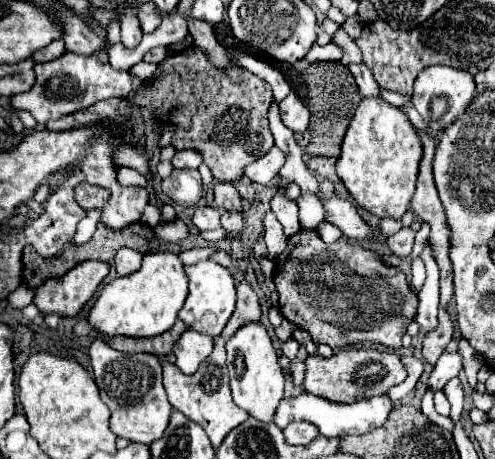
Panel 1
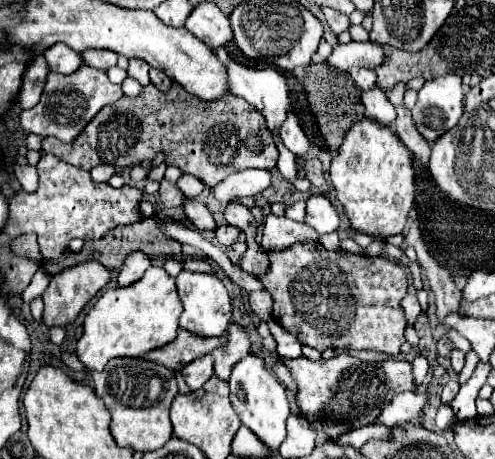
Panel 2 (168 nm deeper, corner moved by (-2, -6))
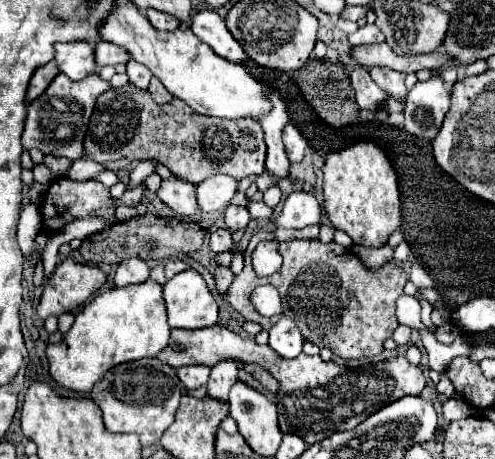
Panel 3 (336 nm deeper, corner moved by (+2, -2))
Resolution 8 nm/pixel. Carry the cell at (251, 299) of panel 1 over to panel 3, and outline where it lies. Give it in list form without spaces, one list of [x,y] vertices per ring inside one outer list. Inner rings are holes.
[[[218,362],[212,368],[210,380],[208,380],[208,396],[220,402],[228,402],[228,392],[236,382],[238,382],[238,364]]]

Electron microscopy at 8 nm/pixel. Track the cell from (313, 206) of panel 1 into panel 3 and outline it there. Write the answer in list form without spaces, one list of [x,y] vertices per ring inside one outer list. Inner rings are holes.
[[[248,200],[246,208],[248,208],[248,212],[252,214],[252,218],[270,218],[272,212],[274,212],[274,210],[268,208],[262,200],[260,200],[260,202],[256,202],[256,200]]]

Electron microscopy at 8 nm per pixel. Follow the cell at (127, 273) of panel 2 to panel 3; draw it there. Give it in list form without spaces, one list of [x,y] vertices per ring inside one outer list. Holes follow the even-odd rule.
[[[124,260],[116,274],[114,274],[114,286],[116,288],[124,288],[124,286],[130,286],[130,284],[140,284],[140,282],[146,282],[148,280],[148,274],[150,274],[150,268],[144,260]]]

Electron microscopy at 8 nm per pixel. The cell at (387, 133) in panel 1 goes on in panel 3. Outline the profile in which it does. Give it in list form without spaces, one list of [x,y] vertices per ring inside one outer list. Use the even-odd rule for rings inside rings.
[[[358,142],[340,152],[334,152],[324,162],[324,210],[336,230],[346,232],[354,244],[364,248],[384,246],[388,236],[400,226],[400,192],[396,172],[386,154],[372,142]]]

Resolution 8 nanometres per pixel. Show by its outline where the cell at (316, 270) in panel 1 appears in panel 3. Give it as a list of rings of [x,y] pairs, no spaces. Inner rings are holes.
[[[258,230],[252,236],[248,248],[244,250],[246,266],[234,278],[234,282],[224,294],[226,302],[236,312],[240,312],[244,320],[256,322],[264,330],[270,330],[268,322],[274,324],[280,318],[280,316],[264,318],[256,314],[256,310],[248,300],[250,292],[256,286],[272,284],[280,292],[284,316],[296,322],[296,326],[300,328],[302,336],[308,342],[316,344],[318,348],[330,348],[336,356],[344,360],[378,356],[384,352],[382,340],[390,338],[392,332],[398,328],[396,300],[402,296],[402,288],[408,280],[404,268],[396,266],[394,262],[388,262],[380,270],[372,272],[350,250],[338,246],[336,242],[324,244],[320,240],[288,240],[288,242],[280,242],[280,254],[284,258],[282,270],[268,278],[262,278],[254,272],[250,264],[250,254],[262,238],[274,240],[276,236],[272,230]]]

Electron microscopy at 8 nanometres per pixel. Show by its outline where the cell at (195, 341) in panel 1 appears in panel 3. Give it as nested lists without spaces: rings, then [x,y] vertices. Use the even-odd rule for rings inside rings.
[[[184,366],[184,368],[178,368],[178,378],[188,390],[204,386],[208,382],[208,376],[210,376],[208,366]]]

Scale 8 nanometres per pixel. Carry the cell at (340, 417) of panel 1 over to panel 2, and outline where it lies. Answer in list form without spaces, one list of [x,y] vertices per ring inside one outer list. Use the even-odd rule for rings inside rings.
[[[416,390],[400,392],[382,406],[382,412],[380,412],[376,424],[394,428],[396,424],[418,418],[424,412],[424,408],[428,406],[428,402],[430,402],[430,392],[416,392]]]

